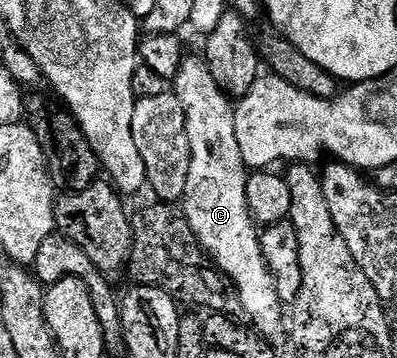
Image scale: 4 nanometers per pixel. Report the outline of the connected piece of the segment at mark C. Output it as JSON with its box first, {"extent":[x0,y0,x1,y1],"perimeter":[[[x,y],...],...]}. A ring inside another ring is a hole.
{"extent":[173,57,285,340],"perimeter":[[[184,57],[177,76],[173,79],[173,93],[180,98],[184,106],[185,128],[187,129],[189,160],[188,179],[181,199],[181,209],[189,228],[197,236],[201,248],[209,255],[211,261],[225,275],[239,294],[239,305],[242,313],[247,313],[250,325],[258,330],[264,338],[275,340],[279,333],[285,330],[285,306],[279,300],[279,285],[267,267],[265,242],[251,219],[247,203],[247,175],[249,168],[243,162],[241,147],[237,144],[237,128],[235,127],[235,106],[232,99],[224,94],[222,88],[213,80],[213,72],[209,72],[206,61],[202,57]]]}

